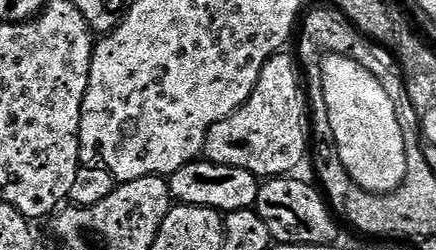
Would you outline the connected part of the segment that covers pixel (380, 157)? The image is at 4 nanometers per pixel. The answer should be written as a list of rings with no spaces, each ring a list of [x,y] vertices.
[[[326,55],[320,61],[321,64],[321,100],[325,103],[323,113],[329,119],[331,140],[336,147],[337,159],[340,160],[343,167],[346,168],[347,174],[350,176],[352,183],[356,187],[361,188],[365,192],[375,192],[384,194],[394,192],[395,189],[403,182],[407,170],[407,156],[405,147],[403,146],[403,132],[400,126],[400,118],[395,114],[395,106],[391,106],[391,98],[387,98],[387,90],[383,90],[383,86],[379,86],[379,78],[375,78],[375,74],[371,74],[367,70],[363,70],[363,66],[359,66],[359,62],[351,62],[351,58],[346,56],[330,56]]]

